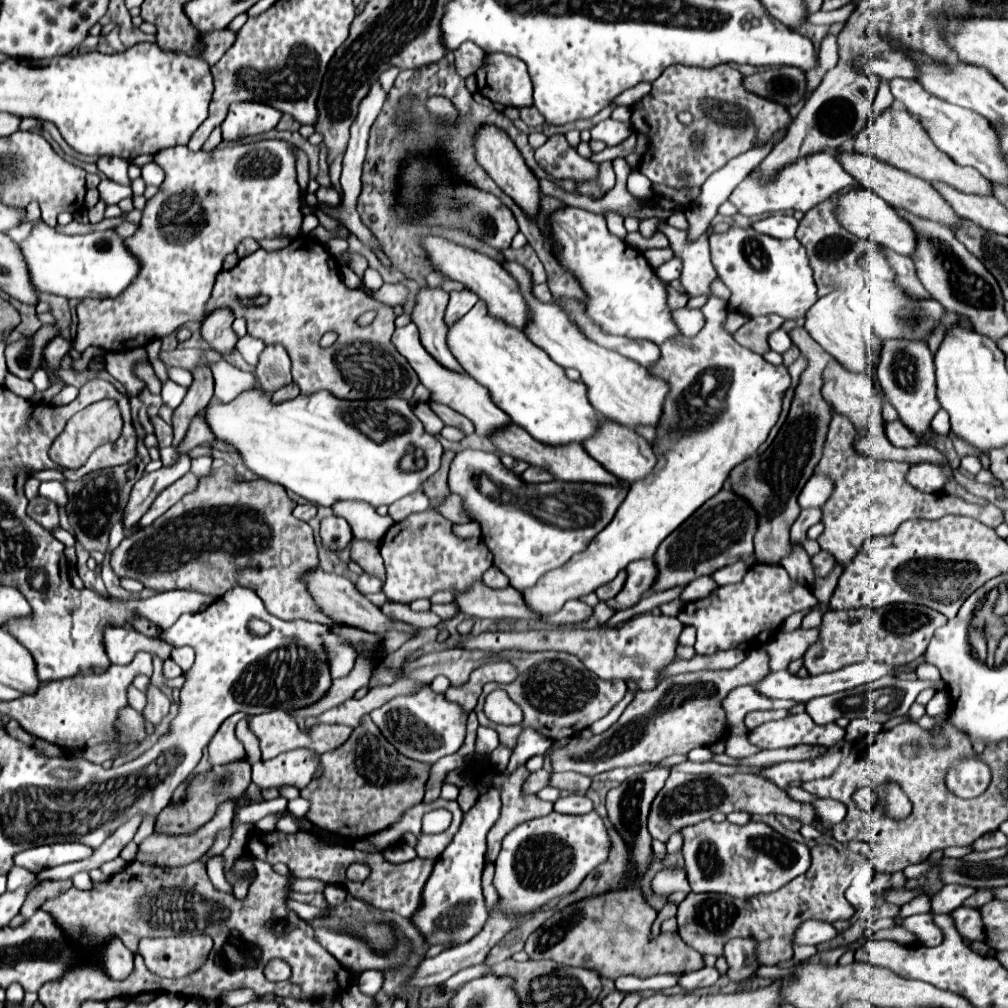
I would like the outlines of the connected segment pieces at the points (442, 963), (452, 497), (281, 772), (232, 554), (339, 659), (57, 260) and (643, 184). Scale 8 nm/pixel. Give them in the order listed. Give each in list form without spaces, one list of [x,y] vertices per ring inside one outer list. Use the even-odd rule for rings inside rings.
[[[550,812],[544,818],[534,818],[520,824],[504,838],[498,860],[494,862],[494,884],[500,892],[500,908],[492,912],[484,930],[470,942],[444,950],[434,958],[426,958],[410,976],[406,986],[438,986],[446,982],[450,976],[454,976],[458,970],[482,964],[492,946],[496,946],[512,928],[520,926],[520,922],[526,916],[536,912],[536,908],[548,904],[548,900],[572,892],[586,878],[588,872],[592,872],[598,864],[602,864],[608,858],[608,852],[610,840],[606,836],[604,822],[602,818],[598,818],[596,812],[584,816],[566,816]]]
[[[448,494],[448,500],[444,500],[444,504],[436,508],[436,512],[440,512],[450,522],[468,522],[464,508],[462,508],[462,500],[456,494]]]
[[[306,748],[284,752],[276,756],[276,760],[261,760],[253,764],[252,782],[260,788],[272,788],[284,784],[304,788],[308,780],[312,780],[318,762],[320,760],[316,760],[316,756],[312,756],[312,752],[308,752]]]
[[[226,464],[220,470],[214,470],[210,476],[200,478],[200,486],[194,492],[186,494],[158,520],[154,520],[154,524],[126,536],[120,542],[120,546],[112,550],[110,566],[118,578],[140,580],[146,588],[152,588],[156,592],[194,590],[220,598],[224,592],[228,592],[234,586],[252,588],[262,598],[270,614],[282,620],[302,618],[310,622],[328,624],[332,626],[334,632],[340,632],[340,636],[346,642],[350,642],[358,654],[374,654],[376,644],[382,640],[382,636],[368,634],[360,628],[334,624],[328,616],[320,612],[320,608],[314,604],[312,596],[308,596],[308,590],[300,582],[300,574],[318,568],[318,550],[314,544],[312,528],[306,522],[294,518],[292,514],[294,508],[296,502],[286,494],[282,486],[274,486],[266,480],[238,482],[234,468]]]
[[[332,630],[324,634],[324,648],[328,648],[328,664],[332,678],[342,678],[354,668],[356,652],[350,644],[342,644],[340,636],[334,634]]]
[[[38,222],[18,248],[28,266],[32,286],[38,292],[64,298],[114,298],[136,278],[140,268],[138,260],[126,250],[124,238],[120,238],[114,228],[84,236],[66,236]]]
[[[634,170],[628,176],[628,192],[634,194],[638,200],[648,200],[652,196],[650,186],[652,186],[652,182],[646,176],[642,176],[640,170]]]

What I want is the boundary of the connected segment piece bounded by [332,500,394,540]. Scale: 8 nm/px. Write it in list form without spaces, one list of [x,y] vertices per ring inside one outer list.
[[[340,500],[332,504],[332,510],[336,516],[342,516],[352,526],[354,538],[362,540],[380,540],[384,532],[394,524],[390,516],[380,516],[370,504],[356,502],[356,500]]]

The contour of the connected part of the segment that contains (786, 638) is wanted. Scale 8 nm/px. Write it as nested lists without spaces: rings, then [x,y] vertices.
[[[798,628],[792,632],[784,632],[784,630],[776,632],[776,636],[772,636],[772,640],[768,640],[768,644],[762,646],[770,658],[768,662],[770,672],[784,670],[792,660],[802,658],[808,646],[816,642],[816,638],[818,638],[818,628],[812,628],[812,630]]]

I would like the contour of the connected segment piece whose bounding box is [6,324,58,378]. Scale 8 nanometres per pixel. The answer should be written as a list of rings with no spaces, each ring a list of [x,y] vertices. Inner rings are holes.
[[[46,324],[32,338],[22,338],[6,346],[8,370],[18,378],[32,376],[32,368],[40,366],[40,354],[52,336],[58,336],[58,330],[54,324]]]

